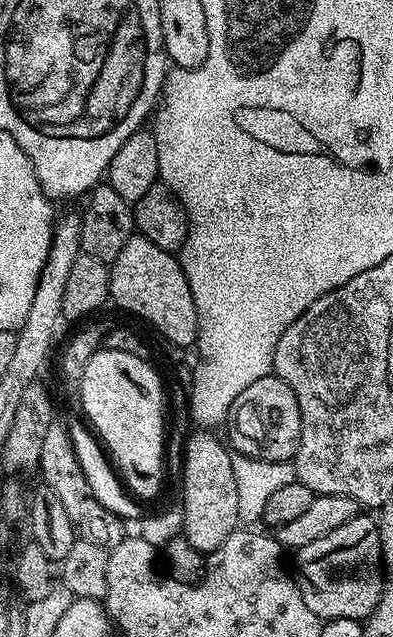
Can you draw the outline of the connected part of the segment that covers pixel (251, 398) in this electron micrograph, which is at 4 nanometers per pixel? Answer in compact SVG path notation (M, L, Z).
M265 376L260 382L252 382L248 390L240 390L240 398L236 398L230 410L229 424L229 443L239 453L272 463L293 461L300 442L300 406L288 382L278 376Z

